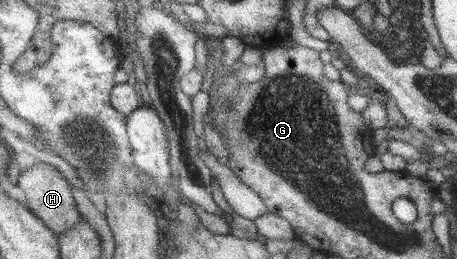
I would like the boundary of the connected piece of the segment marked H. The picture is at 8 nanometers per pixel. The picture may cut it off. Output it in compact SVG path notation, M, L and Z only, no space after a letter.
M37 162L29 171L18 178L18 186L28 200L28 207L37 217L40 217L59 237L70 231L82 220L82 213L77 207L73 187L61 175L61 170L45 162Z

